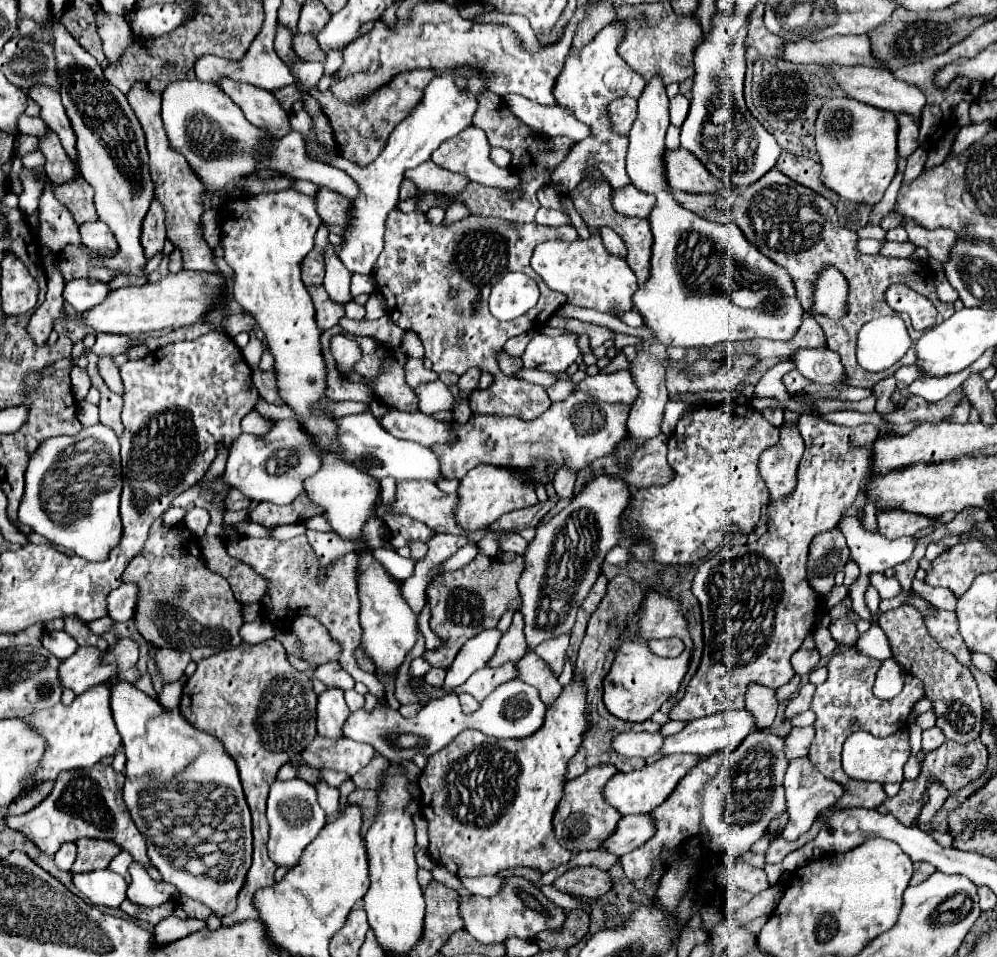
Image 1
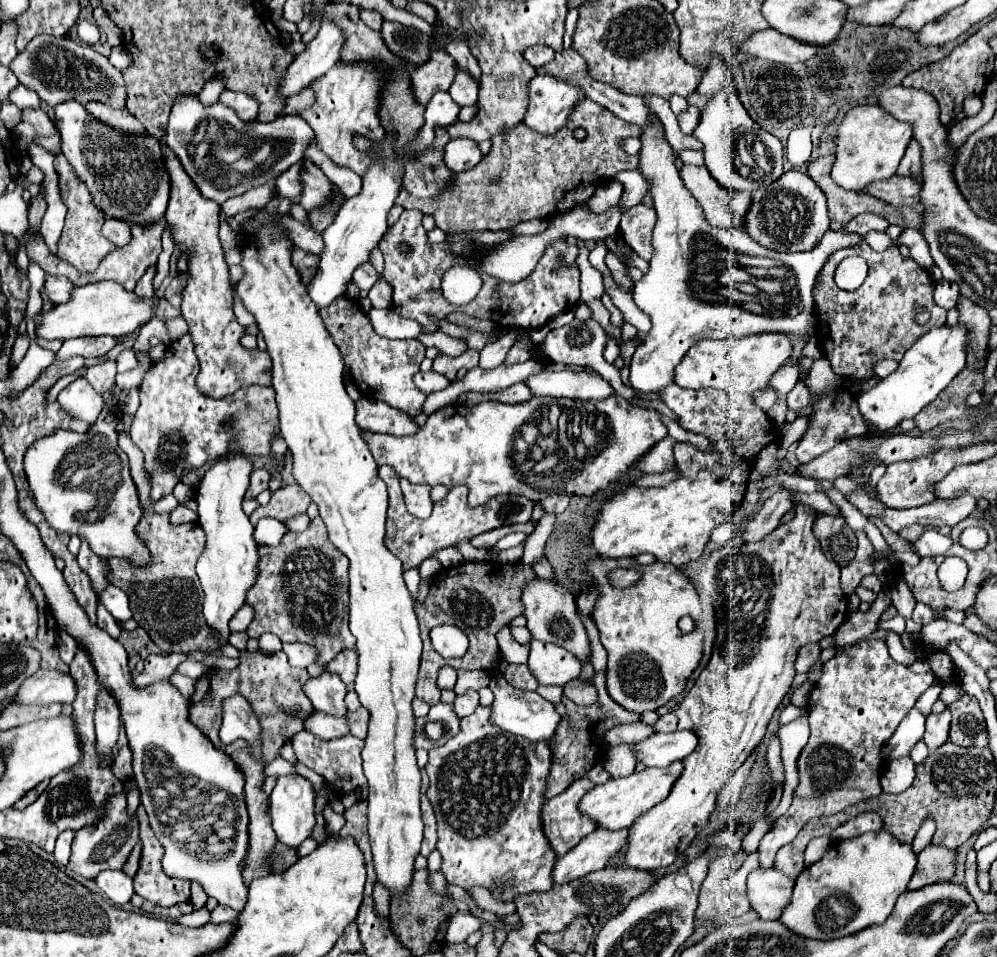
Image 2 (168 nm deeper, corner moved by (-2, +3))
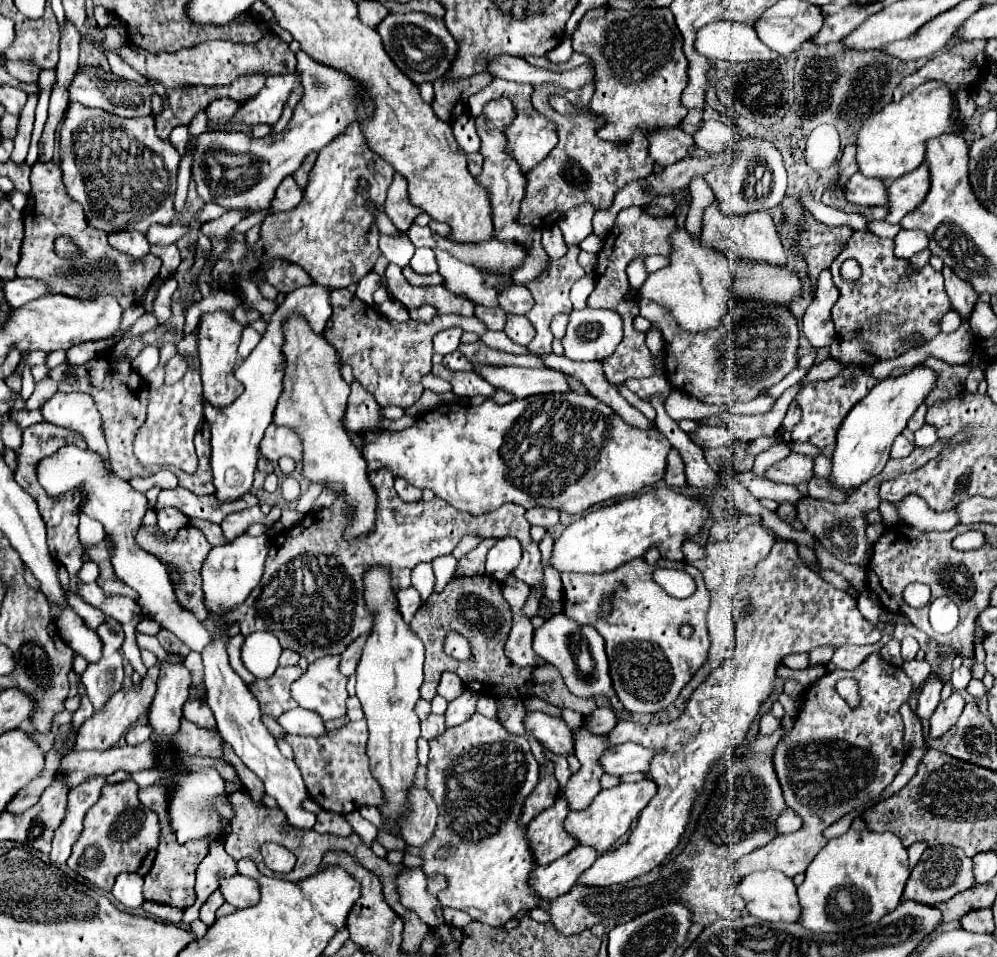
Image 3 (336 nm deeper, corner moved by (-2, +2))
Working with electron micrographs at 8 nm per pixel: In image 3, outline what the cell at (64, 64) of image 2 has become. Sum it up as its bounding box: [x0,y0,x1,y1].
[68,69,156,117]

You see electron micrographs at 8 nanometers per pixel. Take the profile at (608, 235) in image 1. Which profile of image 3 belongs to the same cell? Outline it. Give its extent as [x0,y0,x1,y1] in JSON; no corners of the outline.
[645,255,669,274]

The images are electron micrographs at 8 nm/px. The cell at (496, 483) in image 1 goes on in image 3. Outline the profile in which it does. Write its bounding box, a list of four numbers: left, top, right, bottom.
[226,469,544,663]

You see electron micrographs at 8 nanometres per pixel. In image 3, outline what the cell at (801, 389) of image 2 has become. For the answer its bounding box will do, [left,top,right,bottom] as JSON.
[782,401,802,431]

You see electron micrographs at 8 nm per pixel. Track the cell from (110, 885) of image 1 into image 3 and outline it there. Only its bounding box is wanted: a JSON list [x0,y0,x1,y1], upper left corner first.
[112,873,144,909]

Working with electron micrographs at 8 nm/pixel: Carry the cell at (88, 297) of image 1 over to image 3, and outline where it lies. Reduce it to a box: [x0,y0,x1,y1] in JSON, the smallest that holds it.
[2,277,48,309]

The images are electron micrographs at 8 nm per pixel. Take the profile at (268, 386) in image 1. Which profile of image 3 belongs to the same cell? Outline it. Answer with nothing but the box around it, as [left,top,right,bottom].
[198,311,244,407]

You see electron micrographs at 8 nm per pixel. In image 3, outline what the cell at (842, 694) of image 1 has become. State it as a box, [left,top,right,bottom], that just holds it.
[734,653,912,879]

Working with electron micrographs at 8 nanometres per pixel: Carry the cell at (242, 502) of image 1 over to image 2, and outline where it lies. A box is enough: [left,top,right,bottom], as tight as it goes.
[244,468,270,500]

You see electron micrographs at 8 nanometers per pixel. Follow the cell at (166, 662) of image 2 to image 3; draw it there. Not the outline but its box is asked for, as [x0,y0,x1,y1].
[74,667,158,751]

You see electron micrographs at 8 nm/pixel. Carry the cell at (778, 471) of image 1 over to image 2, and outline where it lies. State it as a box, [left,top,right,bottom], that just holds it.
[742,486,794,542]

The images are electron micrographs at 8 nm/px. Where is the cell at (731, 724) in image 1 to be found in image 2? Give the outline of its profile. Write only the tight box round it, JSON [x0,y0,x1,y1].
[636,730,698,766]

